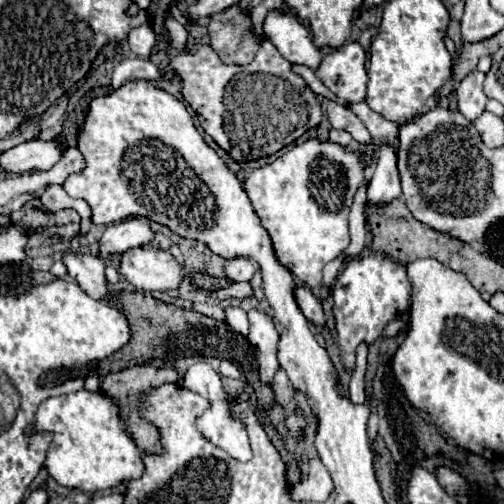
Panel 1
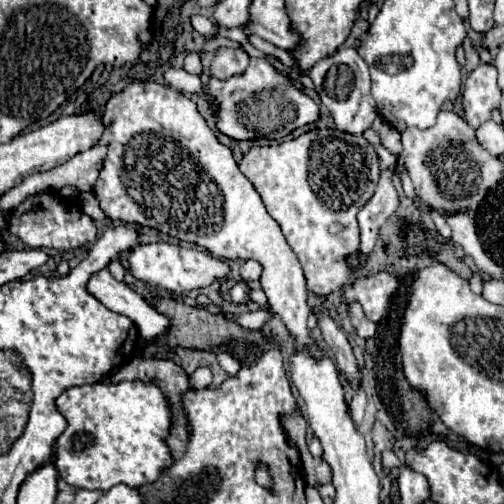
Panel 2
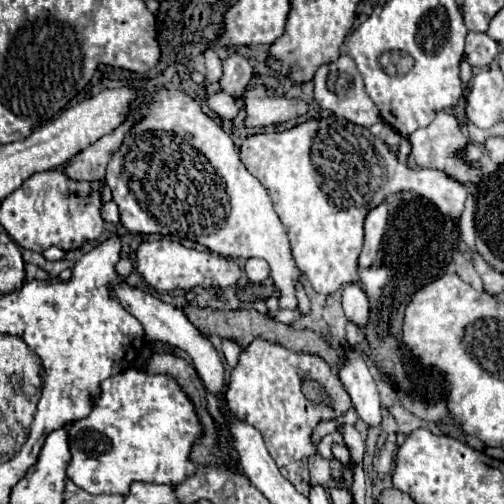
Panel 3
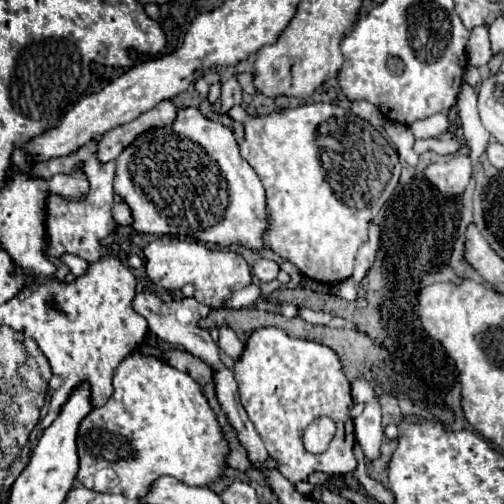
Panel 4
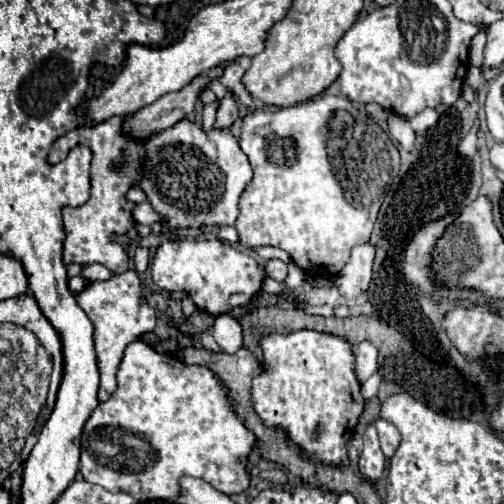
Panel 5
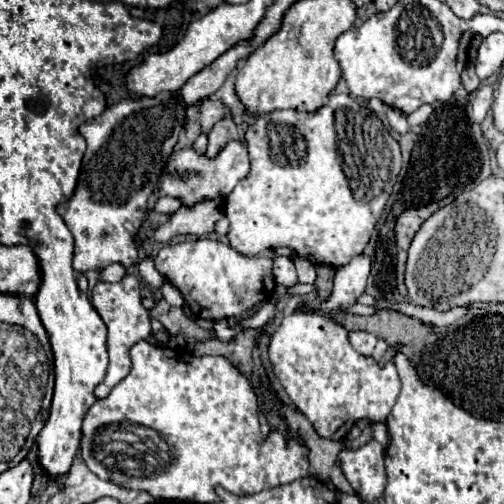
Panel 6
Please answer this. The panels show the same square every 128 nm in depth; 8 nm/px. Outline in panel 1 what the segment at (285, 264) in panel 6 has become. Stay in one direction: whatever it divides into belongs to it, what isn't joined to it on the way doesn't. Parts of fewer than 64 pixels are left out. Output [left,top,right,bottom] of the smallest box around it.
[224,258,256,282]

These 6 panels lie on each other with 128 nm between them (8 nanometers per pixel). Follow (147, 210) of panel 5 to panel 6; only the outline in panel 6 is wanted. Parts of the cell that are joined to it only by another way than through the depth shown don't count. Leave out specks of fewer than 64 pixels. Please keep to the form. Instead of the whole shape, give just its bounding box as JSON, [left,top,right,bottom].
[154,198,182,214]

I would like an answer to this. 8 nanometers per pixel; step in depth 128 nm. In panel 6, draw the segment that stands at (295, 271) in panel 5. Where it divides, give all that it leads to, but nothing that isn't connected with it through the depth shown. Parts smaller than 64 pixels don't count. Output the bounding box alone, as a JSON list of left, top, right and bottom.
[292,256,316,284]

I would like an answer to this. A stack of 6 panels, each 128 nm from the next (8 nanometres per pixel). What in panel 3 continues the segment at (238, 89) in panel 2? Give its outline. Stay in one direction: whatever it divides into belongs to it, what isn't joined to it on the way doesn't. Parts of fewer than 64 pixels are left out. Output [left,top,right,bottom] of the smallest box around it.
[244,84,310,128]

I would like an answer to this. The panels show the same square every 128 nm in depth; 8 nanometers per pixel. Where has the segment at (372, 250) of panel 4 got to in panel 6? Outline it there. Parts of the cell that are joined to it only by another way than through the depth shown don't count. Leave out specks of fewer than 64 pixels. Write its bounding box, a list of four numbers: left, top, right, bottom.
[268,254,400,440]

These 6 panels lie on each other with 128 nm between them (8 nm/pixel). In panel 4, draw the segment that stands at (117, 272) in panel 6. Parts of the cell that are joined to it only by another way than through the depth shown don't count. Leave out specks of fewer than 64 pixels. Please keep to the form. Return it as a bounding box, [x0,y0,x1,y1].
[60,254,88,276]

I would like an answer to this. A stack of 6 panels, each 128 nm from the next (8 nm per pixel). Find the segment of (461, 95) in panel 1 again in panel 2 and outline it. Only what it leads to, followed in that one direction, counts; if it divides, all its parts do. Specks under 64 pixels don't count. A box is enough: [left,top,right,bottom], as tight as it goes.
[462,64,500,128]

